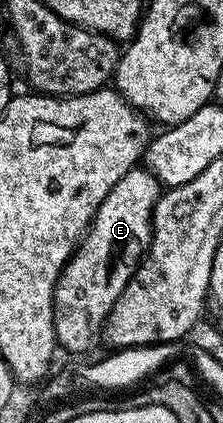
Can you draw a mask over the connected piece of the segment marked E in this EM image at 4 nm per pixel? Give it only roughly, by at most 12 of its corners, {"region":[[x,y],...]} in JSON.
{"region":[[145,166],[100,202],[54,291],[54,339],[86,352],[150,248]]}

